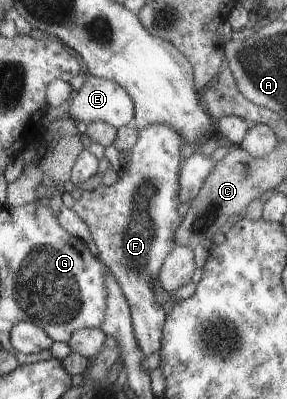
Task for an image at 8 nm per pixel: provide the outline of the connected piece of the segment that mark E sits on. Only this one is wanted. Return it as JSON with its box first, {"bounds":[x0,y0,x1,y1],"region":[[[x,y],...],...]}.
{"bounds":[67,75,133,129],"region":[[[92,75],[74,91],[67,112],[77,122],[101,121],[114,129],[127,126],[133,113],[133,101],[120,85]]]}

